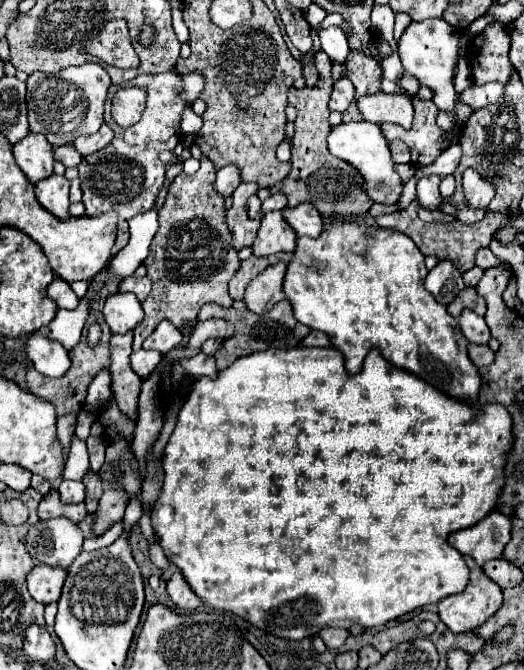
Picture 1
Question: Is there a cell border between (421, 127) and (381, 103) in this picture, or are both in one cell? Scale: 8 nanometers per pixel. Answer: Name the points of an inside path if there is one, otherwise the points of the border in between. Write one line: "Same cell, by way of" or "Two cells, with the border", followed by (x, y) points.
Two cells, with the border (380, 125), (385, 123), (396, 123), (402, 126), (402, 128), (410, 129), (414, 115), (412, 99)

